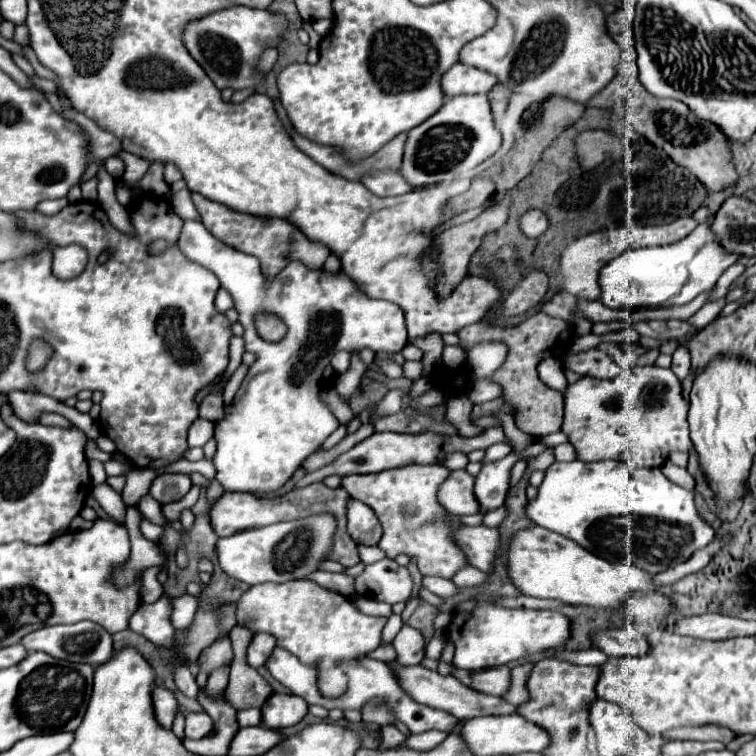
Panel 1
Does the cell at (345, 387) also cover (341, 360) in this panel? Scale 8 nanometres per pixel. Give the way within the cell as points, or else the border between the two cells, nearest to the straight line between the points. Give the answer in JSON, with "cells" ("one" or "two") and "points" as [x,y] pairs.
{"cells":"two","points":[[334,378],[340,377],[341,375],[345,375],[345,373],[349,372],[349,369],[351,368],[351,353]]}

